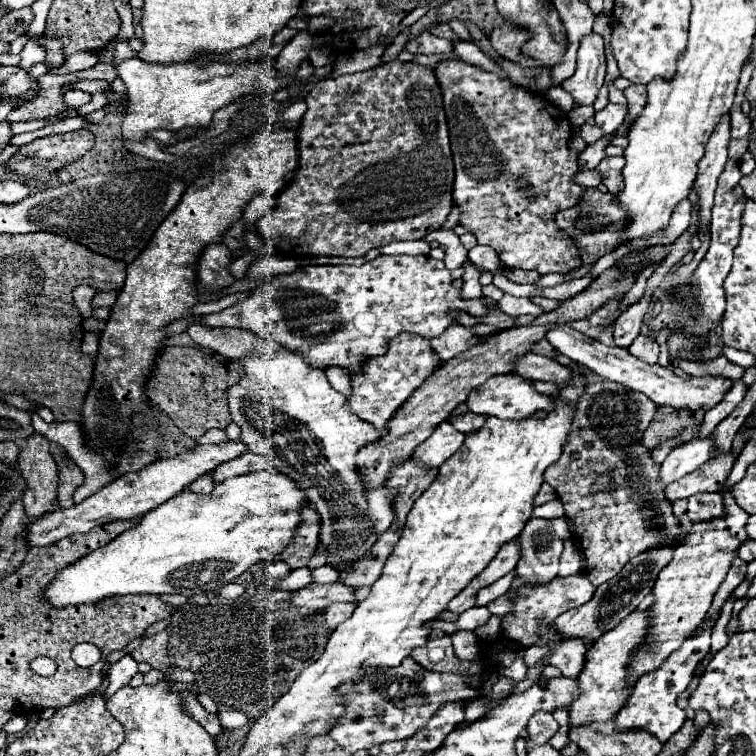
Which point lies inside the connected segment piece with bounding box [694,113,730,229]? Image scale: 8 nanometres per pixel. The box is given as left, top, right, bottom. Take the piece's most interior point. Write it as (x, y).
(711, 166)

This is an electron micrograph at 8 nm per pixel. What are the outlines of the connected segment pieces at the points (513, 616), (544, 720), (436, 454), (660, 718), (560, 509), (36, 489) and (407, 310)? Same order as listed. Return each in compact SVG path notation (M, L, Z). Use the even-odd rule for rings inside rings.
M582 573L570 575L570 577L554 577L546 585L536 585L516 577L512 587L508 589L510 599L514 601L514 607L510 609L508 615L502 617L504 639L510 639L512 643L518 643L520 647L532 647L538 641L538 625L552 625L554 619L562 615L564 611L588 603L594 595L594 589L596 587Z
M540 711L540 715L534 715L530 721L528 721L528 733L530 733L530 739L534 743L548 743L548 739L558 731L558 723L552 715L544 715Z
M450 421L440 423L436 431L416 447L414 459L428 467L440 467L448 457L452 457L464 443L466 435L456 431Z
M712 617L710 621L706 621L698 635L688 637L686 643L676 653L672 653L666 661L662 661L662 665L658 669L642 675L636 681L628 703L616 715L618 723L622 725L622 731L642 729L642 731L648 731L650 735L654 735L660 743L666 743L676 731L680 731L680 727L686 721L686 713L680 707L676 707L676 697L688 687L688 683L692 681L692 673L694 673L696 665L710 651L710 636L717 619L718 617Z
M553 499L543 505L535 506L532 511L533 517L552 519L563 516L565 513L563 503L559 499Z
M34 433L26 441L18 457L18 469L28 483L22 497L28 519L34 521L44 513L52 513L56 505L58 467L50 453L50 441L44 435Z
M380 255L360 267L316 265L292 275L278 275L268 285L254 289L248 299L220 313L204 315L200 321L210 327L244 327L260 337L276 339L316 369L344 367L350 373L360 373L362 365L376 355L384 355L388 351L388 341L400 333L414 333L426 339L442 335L450 325L458 323L452 311L482 317L488 313L488 303L482 299L462 299L460 289L452 285L452 275L442 261L428 255Z

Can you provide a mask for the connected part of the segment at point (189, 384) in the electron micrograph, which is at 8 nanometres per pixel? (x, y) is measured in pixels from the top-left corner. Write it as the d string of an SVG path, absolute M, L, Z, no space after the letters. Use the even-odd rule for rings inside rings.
M166 347L158 361L152 377L146 383L146 393L152 403L156 403L174 425L188 437L198 439L208 429L224 429L232 423L228 409L228 389L236 385L244 375L240 361L228 359L210 349L198 347Z

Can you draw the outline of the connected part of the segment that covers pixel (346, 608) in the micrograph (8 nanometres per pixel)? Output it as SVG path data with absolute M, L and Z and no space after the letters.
M334 603L332 607L328 607L324 611L324 621L330 627L336 627L338 623L342 623L342 621L346 621L350 617L352 609L354 609L354 605L350 605L350 603Z

